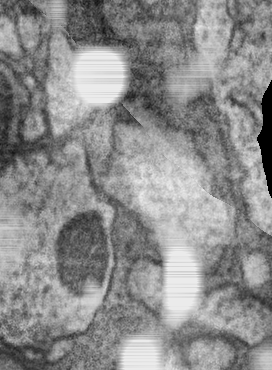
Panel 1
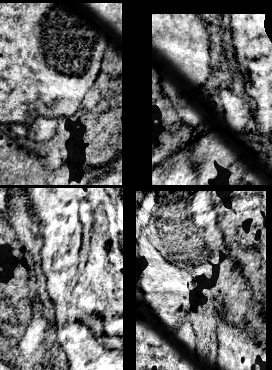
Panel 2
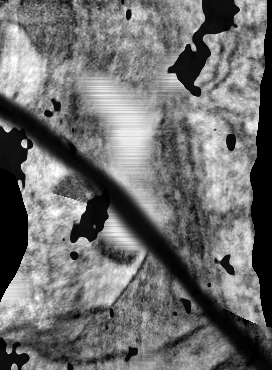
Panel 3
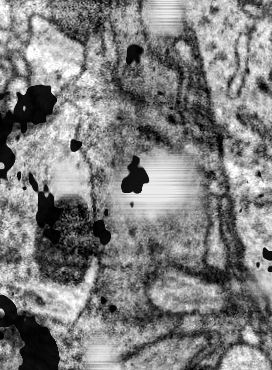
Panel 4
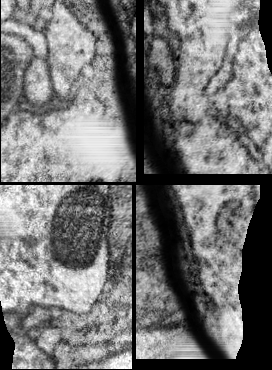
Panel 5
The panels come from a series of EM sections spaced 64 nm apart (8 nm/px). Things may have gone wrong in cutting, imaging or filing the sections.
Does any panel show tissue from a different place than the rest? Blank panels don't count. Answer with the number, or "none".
none

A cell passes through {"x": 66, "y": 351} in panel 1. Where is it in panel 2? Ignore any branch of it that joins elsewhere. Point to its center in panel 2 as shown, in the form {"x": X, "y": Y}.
{"x": 45, "y": 128}

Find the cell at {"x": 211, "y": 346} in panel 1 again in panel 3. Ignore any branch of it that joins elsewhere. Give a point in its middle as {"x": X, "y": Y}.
{"x": 207, "y": 350}

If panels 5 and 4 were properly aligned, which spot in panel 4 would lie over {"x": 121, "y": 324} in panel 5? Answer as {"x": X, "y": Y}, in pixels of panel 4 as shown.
{"x": 108, "y": 338}

